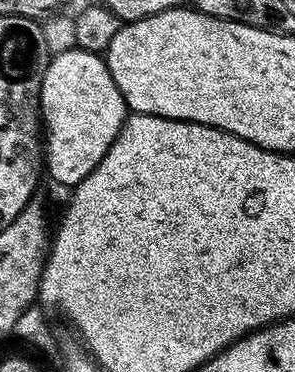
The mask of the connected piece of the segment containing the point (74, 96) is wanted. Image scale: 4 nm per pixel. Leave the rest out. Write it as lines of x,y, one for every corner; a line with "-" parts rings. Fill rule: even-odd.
74,48
54,55
47,63
47,71
43,73
43,83
39,93
39,108
41,111
41,126
45,131
45,170
51,173
55,182
60,182
66,188
73,188
105,156
113,144
113,140
121,132
123,121
129,117
127,101
121,96
121,88
113,80
106,61
93,52

